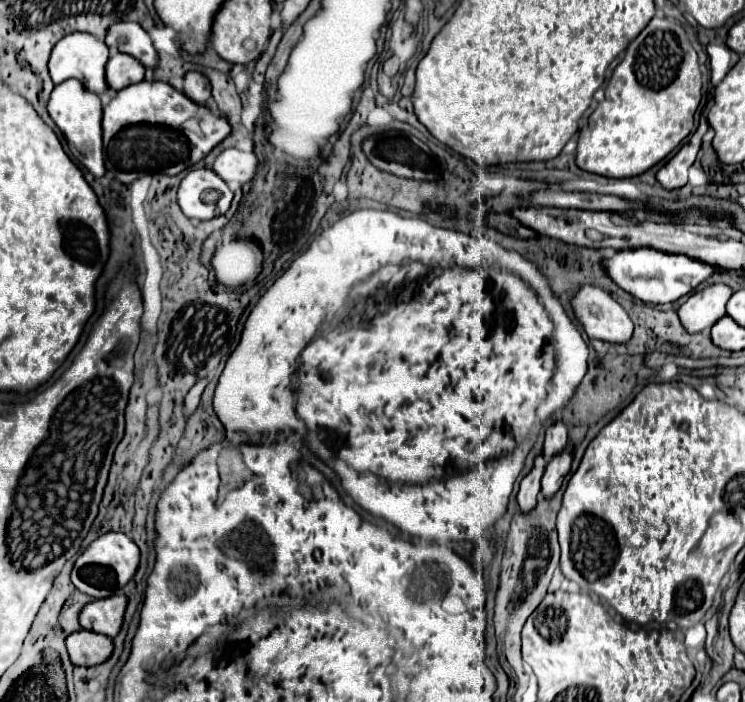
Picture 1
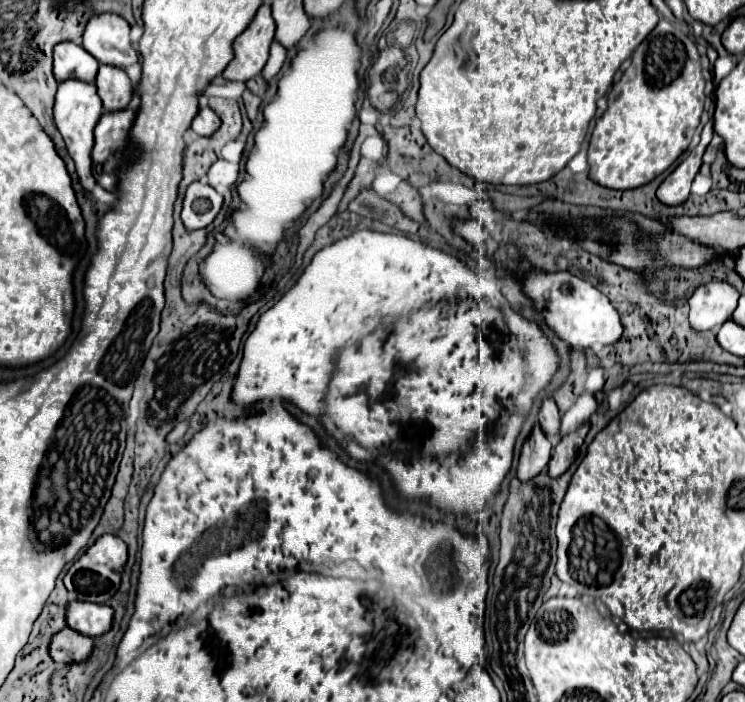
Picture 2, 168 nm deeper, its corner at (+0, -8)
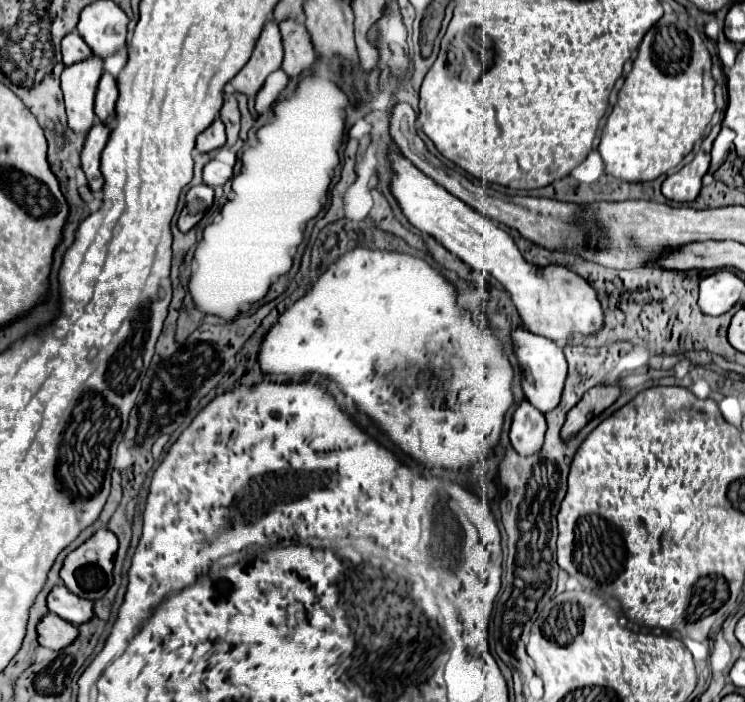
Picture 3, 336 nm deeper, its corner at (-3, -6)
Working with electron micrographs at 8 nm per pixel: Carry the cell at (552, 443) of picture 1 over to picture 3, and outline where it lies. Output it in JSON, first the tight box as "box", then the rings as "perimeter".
{"box":[511,328,567,414],"perimeter":[[[525,328],[513,330],[511,336],[515,342],[515,352],[517,352],[519,364],[523,368],[523,376],[525,376],[523,378],[523,390],[527,394],[527,400],[539,412],[547,414],[559,404],[561,394],[563,394],[563,384],[565,384],[565,376],[567,376],[567,362],[565,362],[563,350],[555,342],[551,342],[543,336],[535,336]]]}

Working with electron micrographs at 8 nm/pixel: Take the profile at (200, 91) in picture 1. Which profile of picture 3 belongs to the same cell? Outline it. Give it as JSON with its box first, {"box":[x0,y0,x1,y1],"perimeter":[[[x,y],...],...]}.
{"box":[197,118,225,152],"perimeter":[[[215,118],[213,124],[197,136],[197,150],[199,152],[211,152],[223,144],[225,144],[225,128],[223,128],[221,120]]]}

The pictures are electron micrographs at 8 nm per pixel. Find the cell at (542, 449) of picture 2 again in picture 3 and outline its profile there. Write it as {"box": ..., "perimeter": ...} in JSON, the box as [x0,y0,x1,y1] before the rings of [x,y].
{"box":[509,402,547,456],"perimeter":[[[527,402],[521,404],[513,414],[509,438],[519,456],[533,456],[539,452],[539,446],[543,446],[545,430],[547,430],[545,416]]]}

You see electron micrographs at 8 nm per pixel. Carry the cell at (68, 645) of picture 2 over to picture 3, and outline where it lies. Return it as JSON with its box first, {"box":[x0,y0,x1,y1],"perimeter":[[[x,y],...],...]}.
{"box":[37,614,79,650],"perimeter":[[[47,614],[37,626],[37,634],[39,634],[41,646],[51,650],[63,650],[67,648],[67,644],[75,642],[75,636],[79,636],[79,630],[77,626],[65,622],[63,618],[55,614]]]}

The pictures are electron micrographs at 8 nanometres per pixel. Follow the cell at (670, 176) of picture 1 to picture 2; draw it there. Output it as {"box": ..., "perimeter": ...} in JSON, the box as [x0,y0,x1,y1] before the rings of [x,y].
{"box":[658,124,712,206],"perimeter":[[[708,124],[704,128],[704,132],[702,132],[702,142],[660,184],[660,188],[658,188],[658,200],[660,202],[664,202],[668,206],[678,206],[678,204],[682,204],[682,202],[688,200],[688,196],[690,196],[690,184],[692,184],[694,176],[698,174],[698,170],[702,166],[702,154],[704,154],[706,144],[710,142],[710,138],[712,136],[710,136],[710,124]]]}

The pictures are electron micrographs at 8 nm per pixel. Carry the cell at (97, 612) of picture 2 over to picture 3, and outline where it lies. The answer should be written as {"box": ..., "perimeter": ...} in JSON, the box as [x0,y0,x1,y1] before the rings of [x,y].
{"box":[47,586,95,626],"perimeter":[[[55,586],[51,590],[51,594],[47,596],[47,606],[49,606],[49,612],[71,622],[73,626],[85,624],[87,620],[91,620],[91,616],[95,616],[93,602],[71,594],[65,586]]]}

